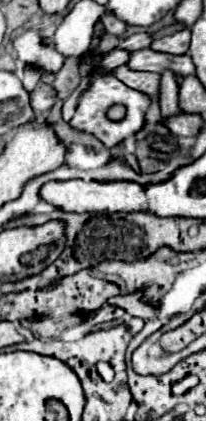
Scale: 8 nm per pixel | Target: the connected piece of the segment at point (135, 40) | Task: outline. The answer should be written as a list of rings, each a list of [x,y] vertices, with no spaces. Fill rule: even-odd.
[[[137,33],[137,35],[131,35],[131,37],[123,39],[119,47],[129,49],[129,51],[139,51],[139,49],[149,47],[153,41],[155,41],[155,35],[153,33]]]

